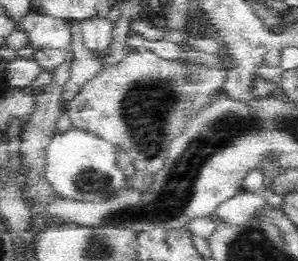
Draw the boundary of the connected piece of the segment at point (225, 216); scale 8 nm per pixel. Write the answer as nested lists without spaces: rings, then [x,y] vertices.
[[[243,190],[233,198],[229,205],[219,204],[215,210],[215,217],[223,223],[243,225],[247,223],[257,210],[262,210],[267,201],[255,192]]]

